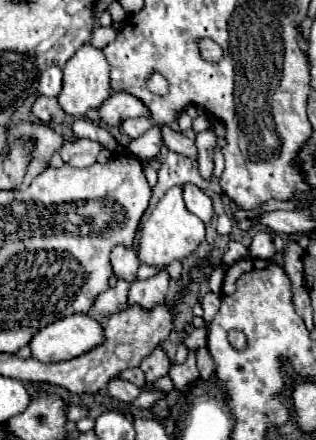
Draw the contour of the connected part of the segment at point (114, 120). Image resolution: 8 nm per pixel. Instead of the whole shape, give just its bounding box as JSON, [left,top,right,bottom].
[100,92,148,126]

